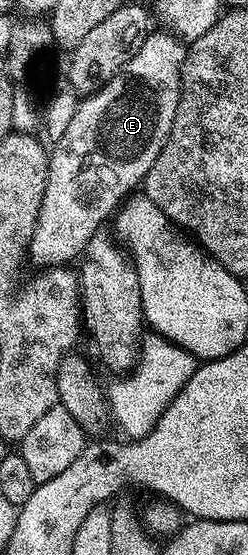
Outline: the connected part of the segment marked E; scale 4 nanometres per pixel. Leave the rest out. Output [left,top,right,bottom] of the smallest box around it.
[30,33,187,268]

